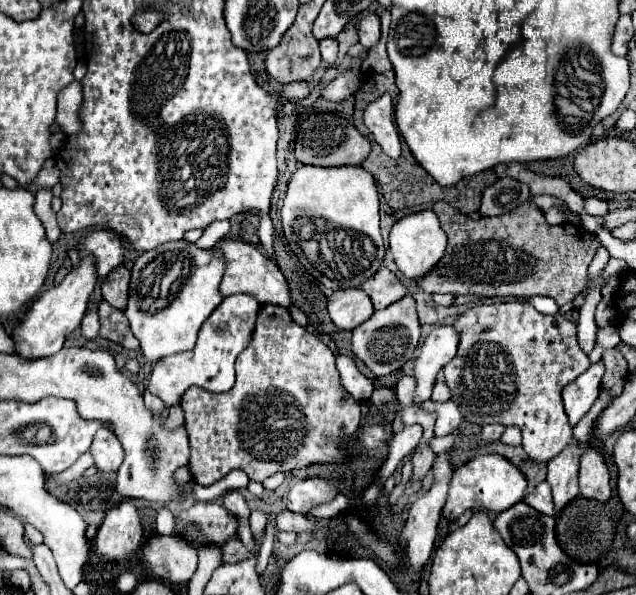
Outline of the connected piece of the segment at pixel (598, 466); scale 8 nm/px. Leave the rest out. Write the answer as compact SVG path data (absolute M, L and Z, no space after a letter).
M588 448L582 456L582 476L580 480L580 496L592 498L598 502L608 502L612 496L610 474L602 454L596 448Z

